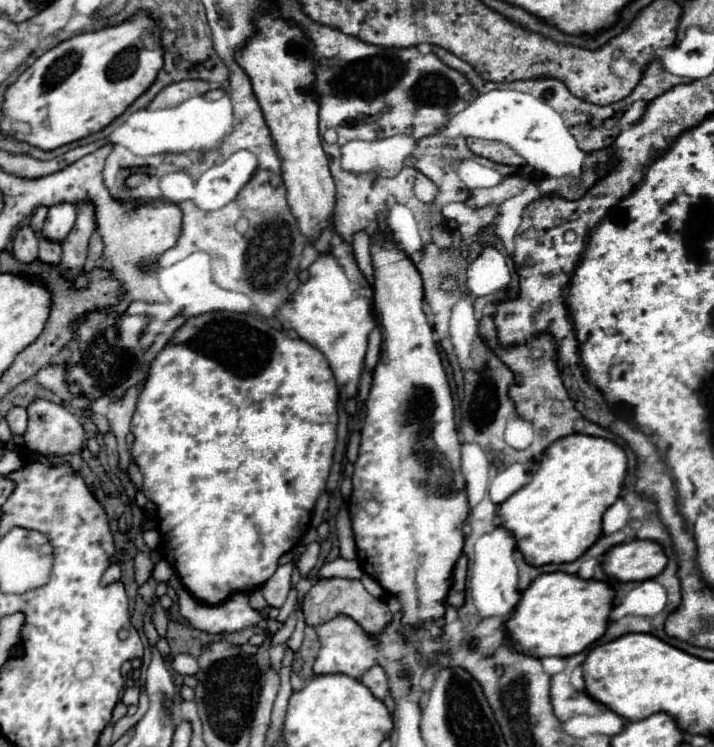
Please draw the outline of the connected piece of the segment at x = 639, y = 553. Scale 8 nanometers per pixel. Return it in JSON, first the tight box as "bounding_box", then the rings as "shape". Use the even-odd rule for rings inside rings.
{"bounding_box":[604,540,668,582],"shape":[[[626,540],[614,546],[604,560],[604,572],[620,582],[656,578],[668,564],[664,548],[654,540]]]}

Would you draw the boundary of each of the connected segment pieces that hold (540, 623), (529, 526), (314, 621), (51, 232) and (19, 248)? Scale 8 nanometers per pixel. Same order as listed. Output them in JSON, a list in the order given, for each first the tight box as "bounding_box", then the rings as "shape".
[{"bounding_box":[506,572,614,658],"shape":[[[566,572],[542,574],[522,592],[520,604],[506,622],[510,630],[508,640],[512,640],[520,652],[538,658],[574,656],[606,634],[612,608],[614,588],[602,580],[584,580]]]},{"bounding_box":[498,434,628,566],"shape":[[[572,434],[554,442],[542,458],[536,462],[536,472],[532,470],[532,482],[522,486],[506,502],[502,502],[498,516],[502,518],[504,528],[508,528],[518,544],[518,550],[524,554],[526,562],[532,566],[542,564],[562,564],[578,560],[602,534],[602,516],[604,512],[620,498],[628,472],[626,452],[606,438],[590,438],[586,434]]]},{"bounding_box":[304,578,392,634],"shape":[[[326,578],[316,582],[310,592],[304,598],[304,616],[306,616],[306,624],[310,626],[318,626],[330,618],[334,618],[336,614],[346,614],[350,618],[354,618],[366,632],[376,634],[382,630],[382,626],[386,626],[392,620],[392,612],[386,604],[386,600],[378,600],[374,596],[370,596],[360,580],[350,580],[350,578]]]},{"bounding_box":[42,202,76,240],"shape":[[[62,202],[58,206],[52,206],[48,212],[48,218],[44,222],[42,234],[50,240],[64,240],[68,232],[72,230],[76,220],[76,204],[72,202]]]},{"bounding_box":[12,226,38,262],"shape":[[[22,226],[12,240],[12,254],[20,262],[32,262],[38,256],[38,238],[30,226]]]}]

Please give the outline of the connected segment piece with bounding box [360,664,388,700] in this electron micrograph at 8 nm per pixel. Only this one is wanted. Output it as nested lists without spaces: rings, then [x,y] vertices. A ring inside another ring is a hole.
[[[374,664],[360,680],[372,690],[372,694],[374,694],[376,698],[384,700],[384,696],[386,696],[386,692],[388,692],[388,680],[386,680],[386,672],[384,672],[382,666]]]

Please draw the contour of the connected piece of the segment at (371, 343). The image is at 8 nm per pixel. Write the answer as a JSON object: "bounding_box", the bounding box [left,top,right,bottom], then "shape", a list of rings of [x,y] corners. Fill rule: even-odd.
{"bounding_box":[366,328,380,368],"shape":[[[374,328],[374,332],[370,334],[370,340],[368,340],[368,352],[366,352],[366,368],[374,368],[376,362],[378,362],[378,356],[380,356],[380,330]]]}

